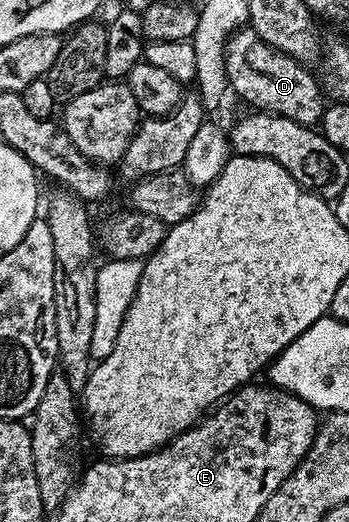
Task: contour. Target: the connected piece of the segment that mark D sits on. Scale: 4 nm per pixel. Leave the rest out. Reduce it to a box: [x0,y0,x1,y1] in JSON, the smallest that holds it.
[225,27,327,125]

